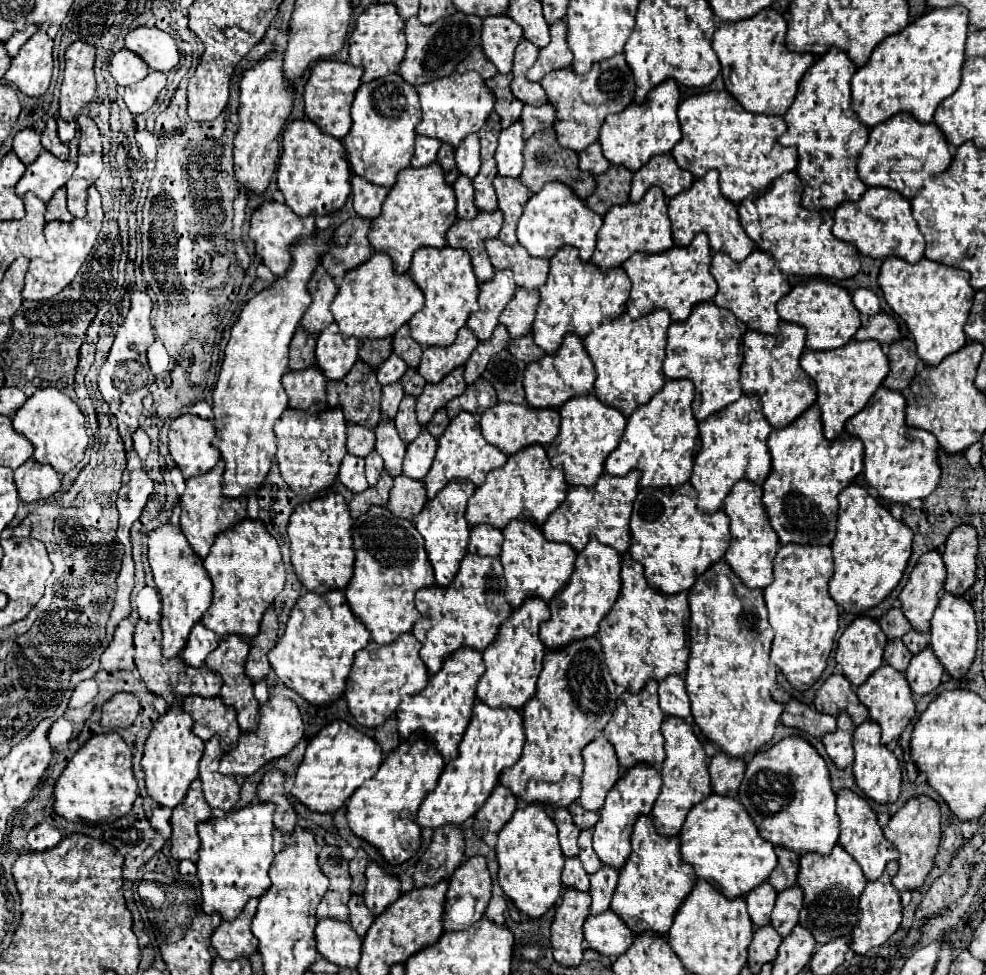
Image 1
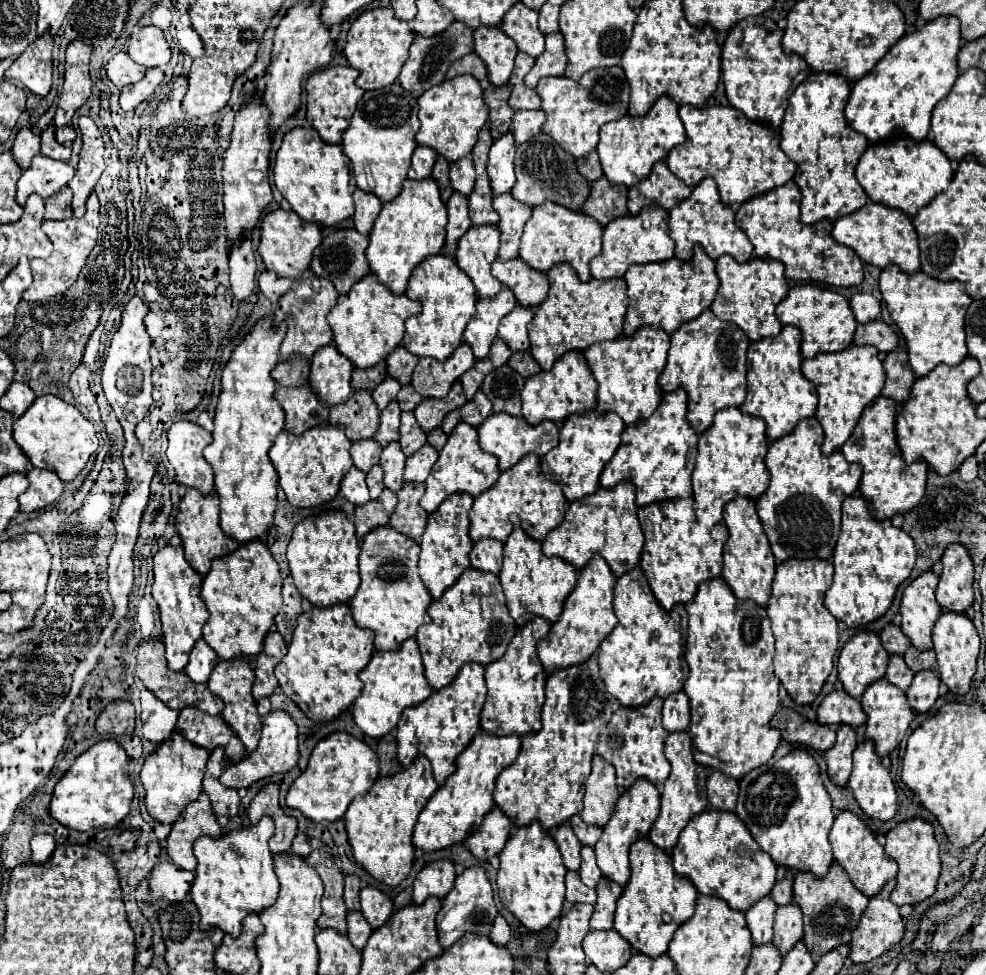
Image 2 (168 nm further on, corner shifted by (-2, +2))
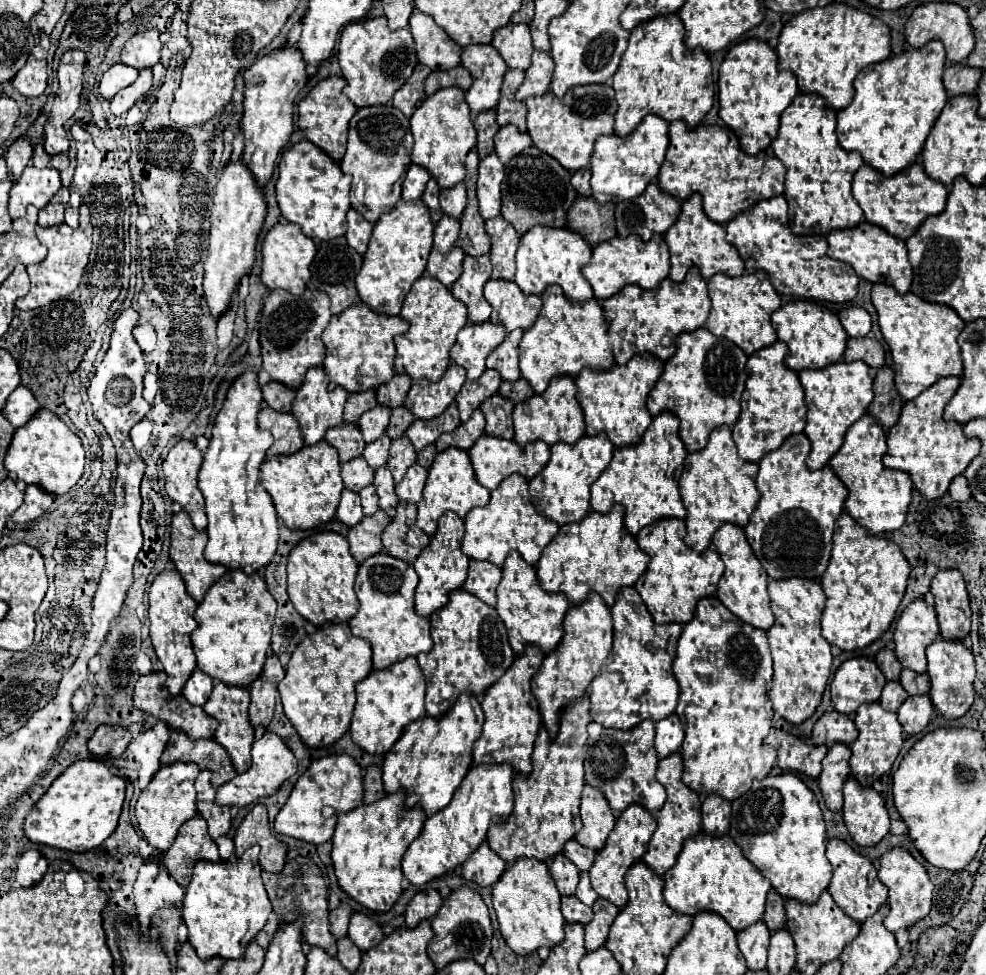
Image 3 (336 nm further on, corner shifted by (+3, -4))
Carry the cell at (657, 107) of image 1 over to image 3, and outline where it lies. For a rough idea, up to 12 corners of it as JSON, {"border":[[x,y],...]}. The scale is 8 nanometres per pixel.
{"border":[[668,122],[594,144],[592,196],[636,198],[658,174]]}

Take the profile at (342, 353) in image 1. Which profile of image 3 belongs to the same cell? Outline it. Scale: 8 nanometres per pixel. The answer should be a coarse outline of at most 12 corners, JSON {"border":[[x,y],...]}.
{"border":[[312,366],[296,392],[304,442],[316,444],[342,422],[348,392],[328,390],[324,366]]}

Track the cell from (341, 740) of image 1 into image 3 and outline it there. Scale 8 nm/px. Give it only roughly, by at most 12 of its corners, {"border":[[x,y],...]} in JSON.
{"border":[[348,754],[318,758],[274,820],[312,844],[340,812],[362,804],[362,768]]}

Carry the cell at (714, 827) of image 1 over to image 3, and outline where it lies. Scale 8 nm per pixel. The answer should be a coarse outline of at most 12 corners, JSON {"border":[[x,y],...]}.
{"border":[[728,834],[684,842],[664,900],[734,930],[762,918],[766,876]]}

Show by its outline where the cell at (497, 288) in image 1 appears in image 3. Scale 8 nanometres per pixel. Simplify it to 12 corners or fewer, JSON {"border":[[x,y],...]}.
{"border":[[466,322],[450,358],[476,380],[506,336],[494,322]]}

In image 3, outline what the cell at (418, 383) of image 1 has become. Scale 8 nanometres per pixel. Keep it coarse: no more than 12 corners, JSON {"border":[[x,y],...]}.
{"border":[[406,406],[390,412],[388,436],[394,440],[414,422],[414,414]]}

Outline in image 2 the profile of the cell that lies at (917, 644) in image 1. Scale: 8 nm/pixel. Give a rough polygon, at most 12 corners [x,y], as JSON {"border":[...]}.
{"border":[[909,646],[903,660],[917,674],[935,670],[935,652]]}

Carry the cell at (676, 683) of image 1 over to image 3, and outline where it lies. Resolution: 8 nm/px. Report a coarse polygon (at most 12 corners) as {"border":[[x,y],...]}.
{"border":[[678,714],[656,722],[660,758],[678,752],[684,738]]}

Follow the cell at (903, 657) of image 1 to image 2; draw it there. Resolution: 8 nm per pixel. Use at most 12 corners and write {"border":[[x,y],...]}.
{"border":[[891,656],[885,680],[907,690],[913,672],[903,658]]}

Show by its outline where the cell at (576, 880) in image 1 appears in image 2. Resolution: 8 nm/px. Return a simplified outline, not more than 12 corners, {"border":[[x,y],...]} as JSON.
{"border":[[569,870],[567,902],[595,904],[595,890],[581,882],[577,872]]}

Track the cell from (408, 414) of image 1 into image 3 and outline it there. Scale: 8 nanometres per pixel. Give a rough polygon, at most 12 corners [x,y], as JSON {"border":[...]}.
{"border":[[410,438],[392,440],[388,468],[394,482],[400,482],[416,450]]}

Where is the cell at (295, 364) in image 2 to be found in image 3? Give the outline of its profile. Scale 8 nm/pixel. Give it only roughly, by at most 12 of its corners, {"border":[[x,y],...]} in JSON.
{"border":[[270,380],[262,386],[264,402],[288,412],[296,390]]}

